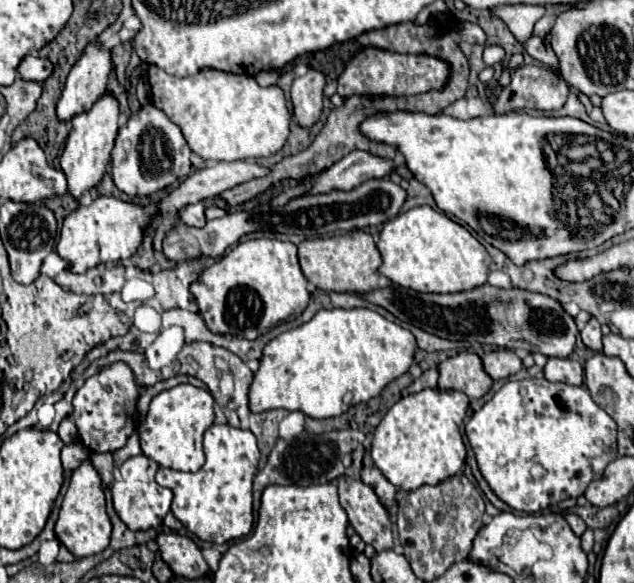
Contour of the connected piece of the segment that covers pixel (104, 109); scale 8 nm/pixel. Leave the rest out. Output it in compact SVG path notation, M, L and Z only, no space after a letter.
M108 91L90 107L90 111L72 117L72 131L68 135L60 165L68 177L68 193L76 199L80 199L84 191L90 191L102 179L104 171L110 167L110 151L114 147L118 131L118 117L118 99Z

